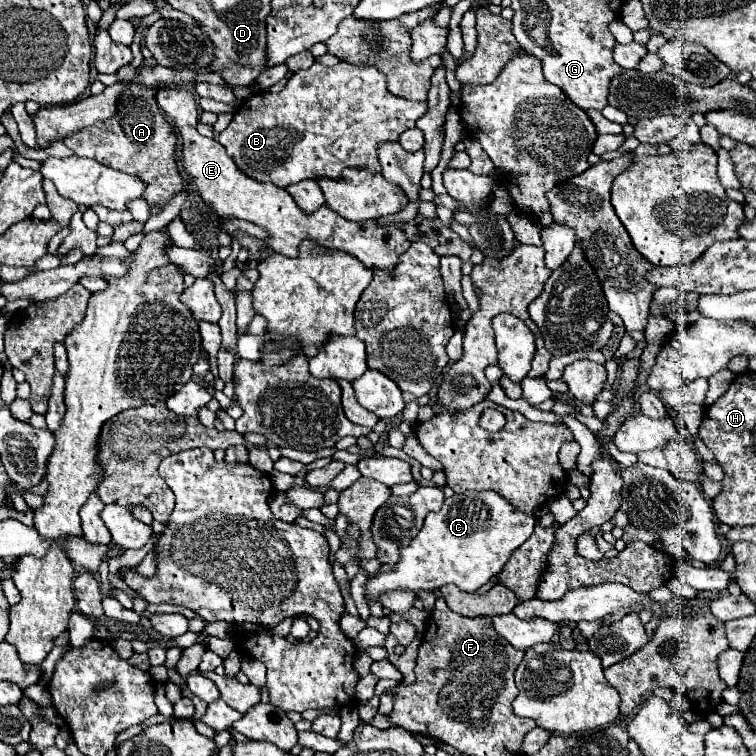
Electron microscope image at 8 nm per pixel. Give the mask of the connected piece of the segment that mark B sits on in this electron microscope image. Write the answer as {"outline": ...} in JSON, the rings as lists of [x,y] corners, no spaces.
{"outline":[[[341,61],[335,67],[313,63],[309,69],[293,73],[283,91],[261,91],[251,95],[217,139],[245,175],[251,175],[257,181],[271,181],[277,187],[287,187],[299,179],[339,179],[343,167],[367,167],[371,173],[379,173],[377,143],[397,141],[399,133],[415,127],[415,121],[425,113],[427,101],[409,101],[391,95],[387,91],[387,79],[375,67],[347,61]]]}

